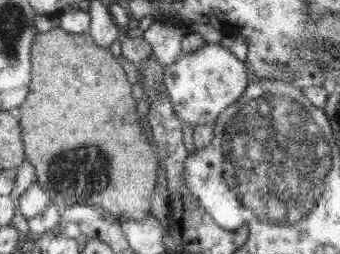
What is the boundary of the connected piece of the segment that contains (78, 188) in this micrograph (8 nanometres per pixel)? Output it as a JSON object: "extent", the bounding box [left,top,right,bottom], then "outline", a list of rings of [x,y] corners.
{"extent":[16,25,159,224],"outline":[[[54,25],[49,31],[38,32],[35,36],[35,41],[31,48],[31,71],[30,94],[18,107],[16,115],[22,131],[21,139],[25,148],[25,158],[36,169],[37,183],[46,192],[50,201],[60,205],[62,208],[67,206],[90,206],[90,208],[104,209],[115,215],[123,224],[130,221],[144,221],[148,216],[151,216],[150,198],[154,193],[154,186],[156,186],[156,171],[158,170],[159,159],[156,152],[154,152],[154,147],[146,139],[144,127],[140,123],[136,111],[137,102],[132,97],[131,84],[126,79],[126,73],[122,69],[120,60],[115,58],[108,48],[98,46],[88,32],[70,34],[63,28]]]}

